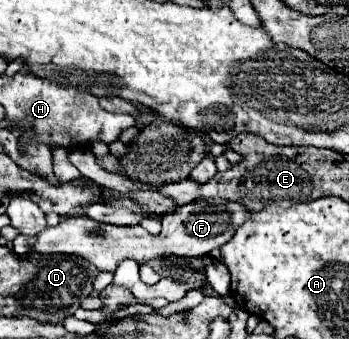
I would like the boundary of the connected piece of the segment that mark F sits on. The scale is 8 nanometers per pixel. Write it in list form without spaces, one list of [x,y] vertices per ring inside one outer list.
[[[208,198],[208,200],[196,200],[192,204],[180,206],[178,212],[166,214],[162,218],[162,234],[152,236],[142,226],[112,226],[112,224],[100,224],[92,218],[62,218],[58,226],[46,228],[38,234],[38,240],[32,250],[38,250],[40,254],[76,254],[84,260],[92,262],[98,270],[114,272],[116,266],[132,258],[138,264],[154,258],[162,258],[168,254],[176,254],[180,258],[202,258],[210,254],[212,250],[226,244],[236,230],[248,222],[250,210],[246,210],[242,204],[232,204],[224,198]]]

